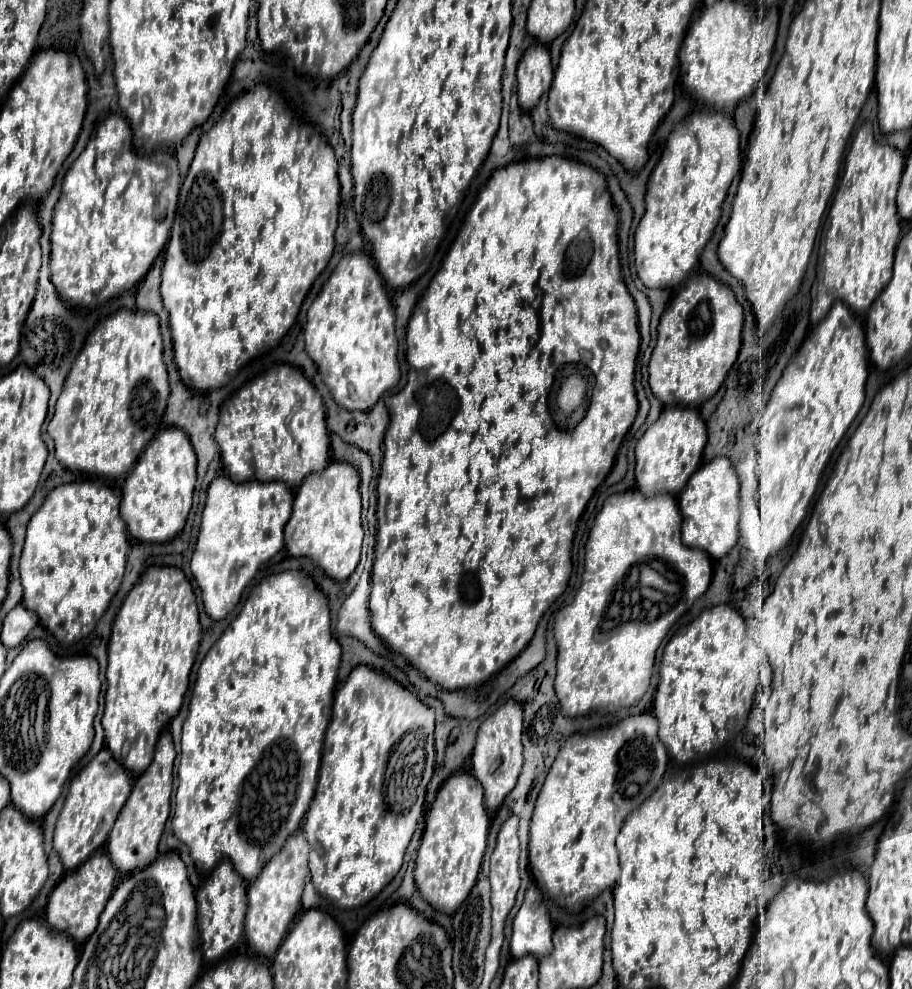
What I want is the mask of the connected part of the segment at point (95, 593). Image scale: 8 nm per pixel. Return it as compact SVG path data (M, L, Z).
M88 480L54 488L50 496L46 496L42 508L38 508L38 512L30 518L20 560L20 578L24 586L22 604L40 616L42 624L62 646L74 644L88 636L120 588L126 568L128 532L118 514L118 506L120 498L108 486L98 480Z

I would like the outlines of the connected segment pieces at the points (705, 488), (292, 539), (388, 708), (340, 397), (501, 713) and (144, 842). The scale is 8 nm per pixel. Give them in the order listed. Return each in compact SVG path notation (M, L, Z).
M720 456L702 464L686 482L678 496L682 510L682 542L688 548L700 548L712 558L722 558L736 544L738 536L738 476L728 458Z
M330 460L330 464L322 470L322 472L316 472L314 476L306 476L306 480L302 480L302 488L296 488L296 496L294 496L294 512L292 512L292 518L290 522L286 524L284 528L284 544L286 544L286 550L290 556L308 556L312 558L318 566L324 568L324 572L332 578L332 580L346 580L350 578L350 574L356 570L358 562L360 562L360 548L362 548L362 520L360 520L360 512L362 512L362 502L360 502L360 472L354 464L350 462L342 462L342 460Z
M362 664L356 666L334 698L334 712L332 712L332 720L330 720L330 726L328 726L326 738L324 738L318 786L316 786L316 794L310 802L306 822L302 828L310 842L310 874L312 874L312 882L314 882L314 888L318 894L332 900L340 908L356 908L356 906L370 902L370 898L374 898L398 874L398 870L402 868L402 858L404 858L406 846L416 830L418 818L422 816L426 784L432 778L432 770L434 770L434 710L430 706L426 706L424 702L416 700L408 690L404 690L400 684L386 678L384 674L378 674L372 668L362 666Z
M362 252L342 256L332 276L326 280L326 284L322 286L320 294L316 296L316 300L308 310L308 324L304 338L306 338L306 352L318 366L324 384L330 388L336 404L340 404L346 410L370 410L386 390L398 384L400 368L396 362L398 342L394 334L394 308L390 304L390 298L384 290L384 282L378 276L378 270L374 268L370 256Z
M508 700L492 716L488 716L476 736L472 752L472 774L484 786L484 802L488 810L496 810L504 796L516 786L522 768L522 732L524 732L524 706L518 700Z
M164 730L158 738L156 752L152 764L140 774L140 778L134 784L134 790L130 798L126 800L122 812L118 814L114 828L108 836L108 856L116 870L122 874L130 874L134 868L142 868L150 864L158 854L158 840L162 836L164 824L170 814L170 792L172 792L172 768L174 768L176 750L172 744L172 734Z

